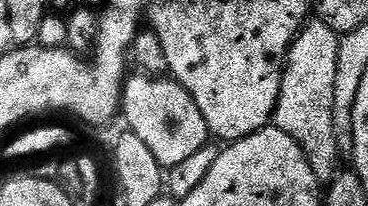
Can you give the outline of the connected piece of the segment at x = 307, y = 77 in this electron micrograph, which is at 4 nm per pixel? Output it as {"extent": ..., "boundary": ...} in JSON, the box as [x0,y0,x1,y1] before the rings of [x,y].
{"extent":[273,19,341,183],"boundary":[[[311,19],[304,24],[291,42],[291,49],[287,52],[285,68],[283,70],[283,82],[279,92],[279,101],[275,104],[273,114],[274,128],[285,131],[301,147],[301,151],[307,156],[309,167],[313,167],[315,178],[321,183],[330,182],[335,175],[338,163],[341,163],[339,148],[333,137],[333,83],[337,72],[337,51],[339,50],[340,34],[333,32],[325,22]]]}

